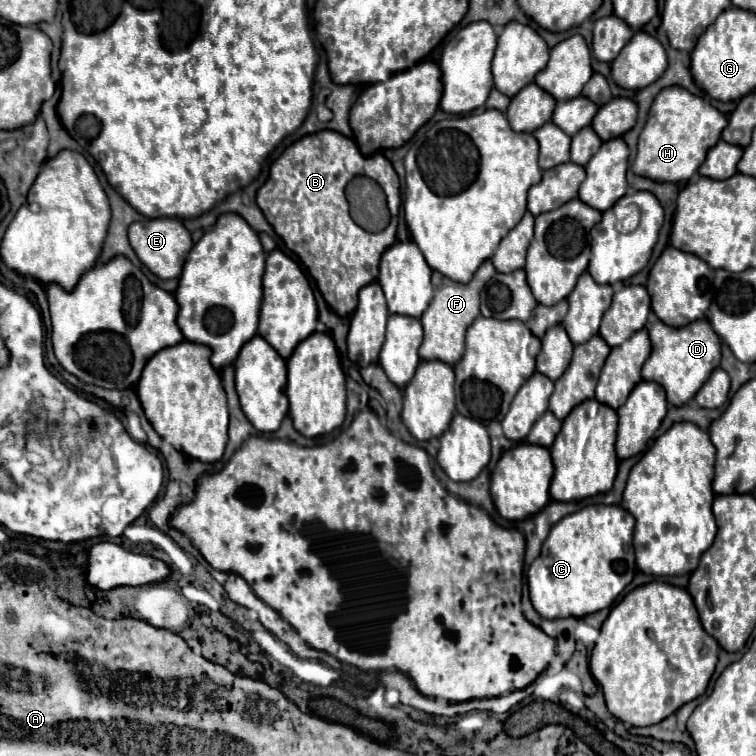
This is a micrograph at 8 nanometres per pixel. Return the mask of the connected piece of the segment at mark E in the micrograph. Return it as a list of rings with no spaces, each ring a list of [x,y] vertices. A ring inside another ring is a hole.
[[[155,218],[155,220],[141,220],[129,226],[129,242],[137,254],[137,258],[161,280],[171,280],[181,274],[185,258],[193,246],[191,234],[177,218]]]

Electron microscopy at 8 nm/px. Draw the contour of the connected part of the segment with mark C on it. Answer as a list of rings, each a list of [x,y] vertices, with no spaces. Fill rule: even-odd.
[[[585,506],[583,510],[565,516],[561,522],[557,522],[547,540],[543,542],[541,554],[535,558],[535,562],[529,566],[527,572],[527,584],[529,584],[529,596],[533,608],[547,620],[553,618],[583,618],[587,614],[593,614],[597,610],[609,608],[615,598],[623,592],[627,584],[631,584],[635,576],[635,556],[633,556],[633,528],[635,520],[629,512],[625,512],[621,506]]]

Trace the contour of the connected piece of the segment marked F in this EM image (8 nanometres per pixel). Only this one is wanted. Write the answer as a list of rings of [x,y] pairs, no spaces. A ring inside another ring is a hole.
[[[485,260],[471,282],[461,284],[461,282],[453,282],[447,276],[433,272],[433,288],[435,288],[435,296],[433,302],[429,304],[429,308],[423,312],[421,316],[421,324],[425,330],[425,338],[423,344],[419,348],[419,356],[421,360],[441,360],[449,366],[457,364],[465,352],[465,332],[471,326],[471,322],[479,316],[479,294],[481,288],[487,284],[487,280],[495,274],[495,268],[489,260]]]

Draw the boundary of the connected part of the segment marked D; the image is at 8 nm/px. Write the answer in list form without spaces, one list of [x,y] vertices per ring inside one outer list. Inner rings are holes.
[[[657,320],[649,328],[649,338],[653,344],[653,352],[649,360],[643,364],[643,380],[657,382],[663,386],[667,394],[667,402],[673,406],[683,406],[695,398],[701,384],[711,376],[721,362],[721,342],[719,336],[713,332],[707,320],[697,320],[683,328],[671,328]]]

